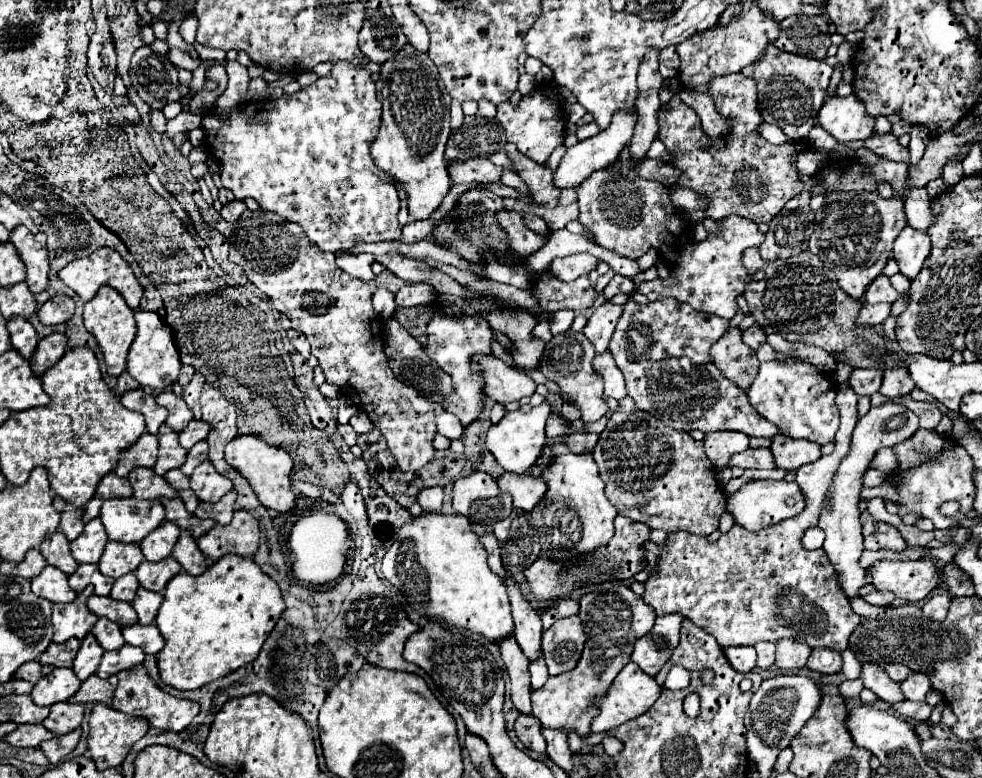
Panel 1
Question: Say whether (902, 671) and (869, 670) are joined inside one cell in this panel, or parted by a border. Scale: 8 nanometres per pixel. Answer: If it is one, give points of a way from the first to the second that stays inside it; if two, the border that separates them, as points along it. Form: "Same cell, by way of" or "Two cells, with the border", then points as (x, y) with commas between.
Two cells, with the border (883, 666), (884, 671), (888, 674), (888, 677), (901, 684)

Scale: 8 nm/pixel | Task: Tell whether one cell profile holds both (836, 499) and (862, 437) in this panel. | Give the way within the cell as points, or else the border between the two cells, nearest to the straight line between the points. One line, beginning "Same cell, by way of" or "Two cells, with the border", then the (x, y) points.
Same cell, by way of (853, 469)

